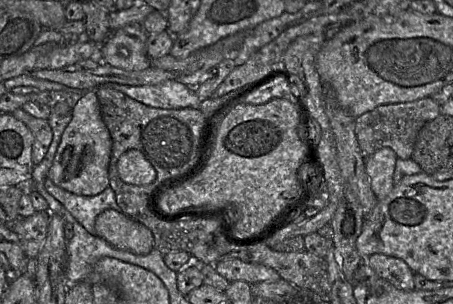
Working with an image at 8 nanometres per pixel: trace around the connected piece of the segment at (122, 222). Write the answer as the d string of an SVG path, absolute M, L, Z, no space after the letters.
M105 210L95 221L96 236L115 248L137 255L147 255L154 249L152 232L143 224L120 211Z

